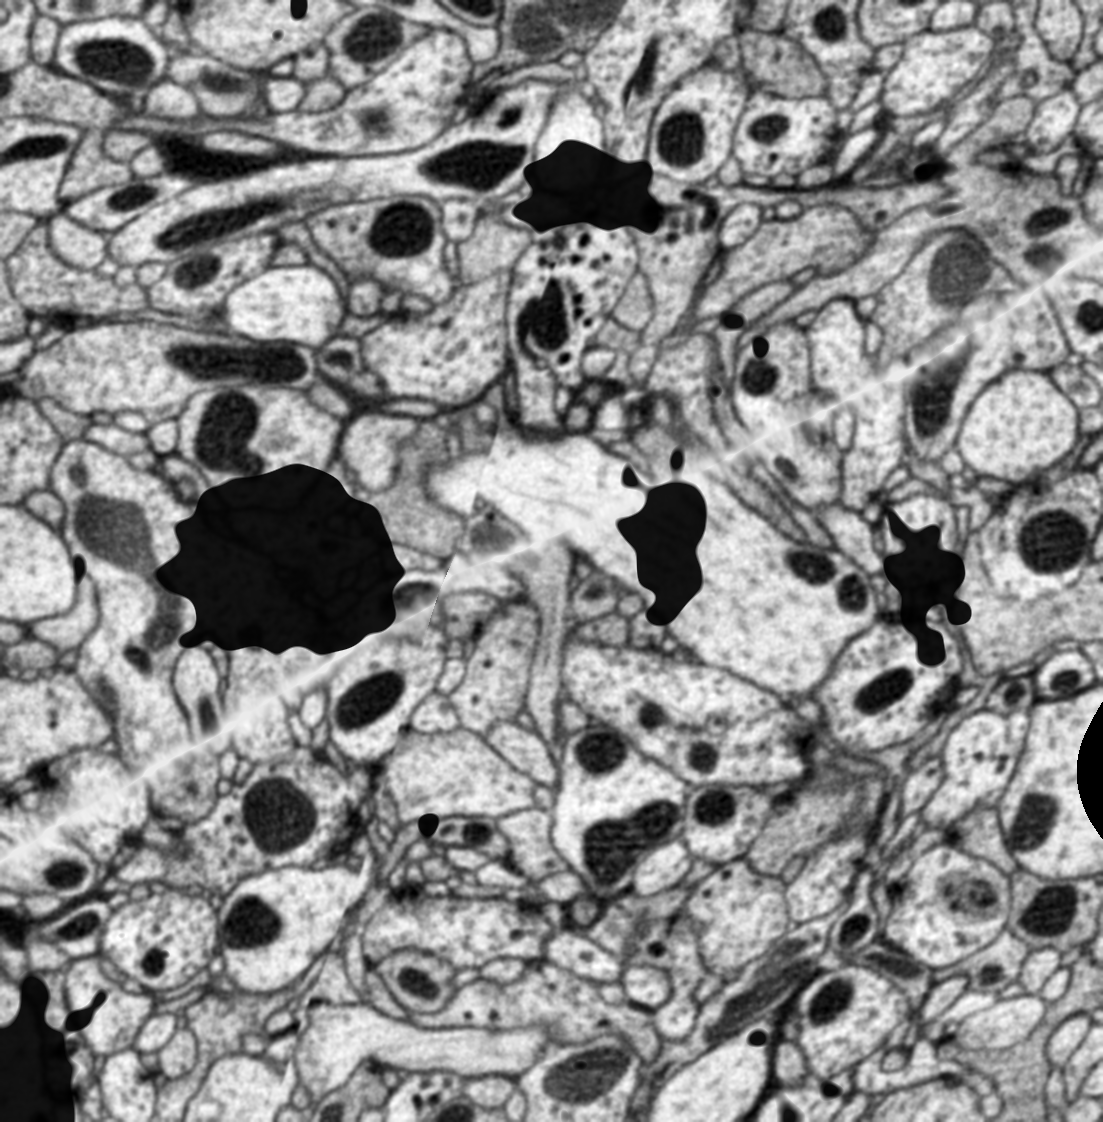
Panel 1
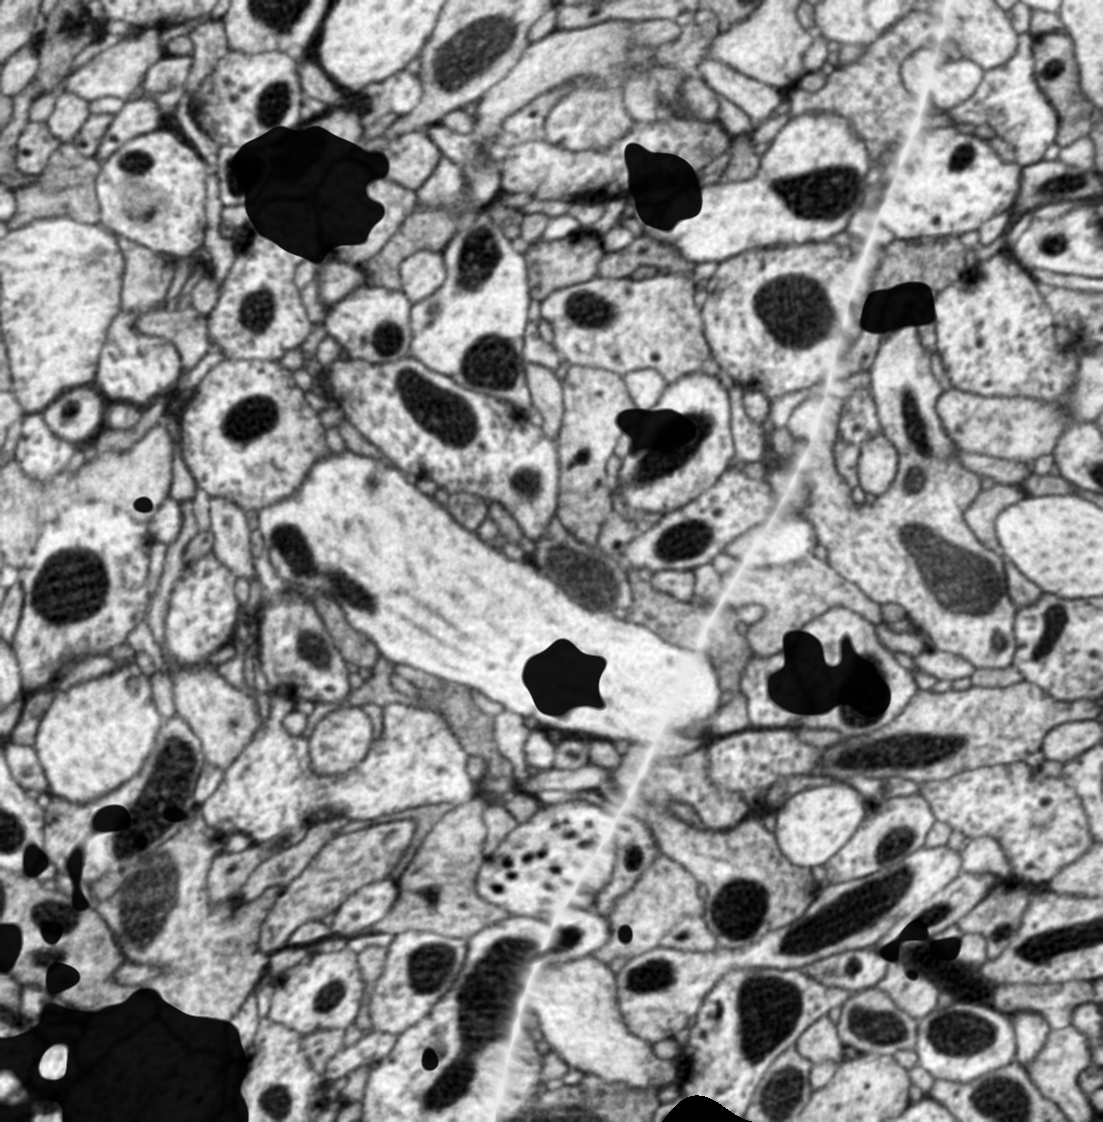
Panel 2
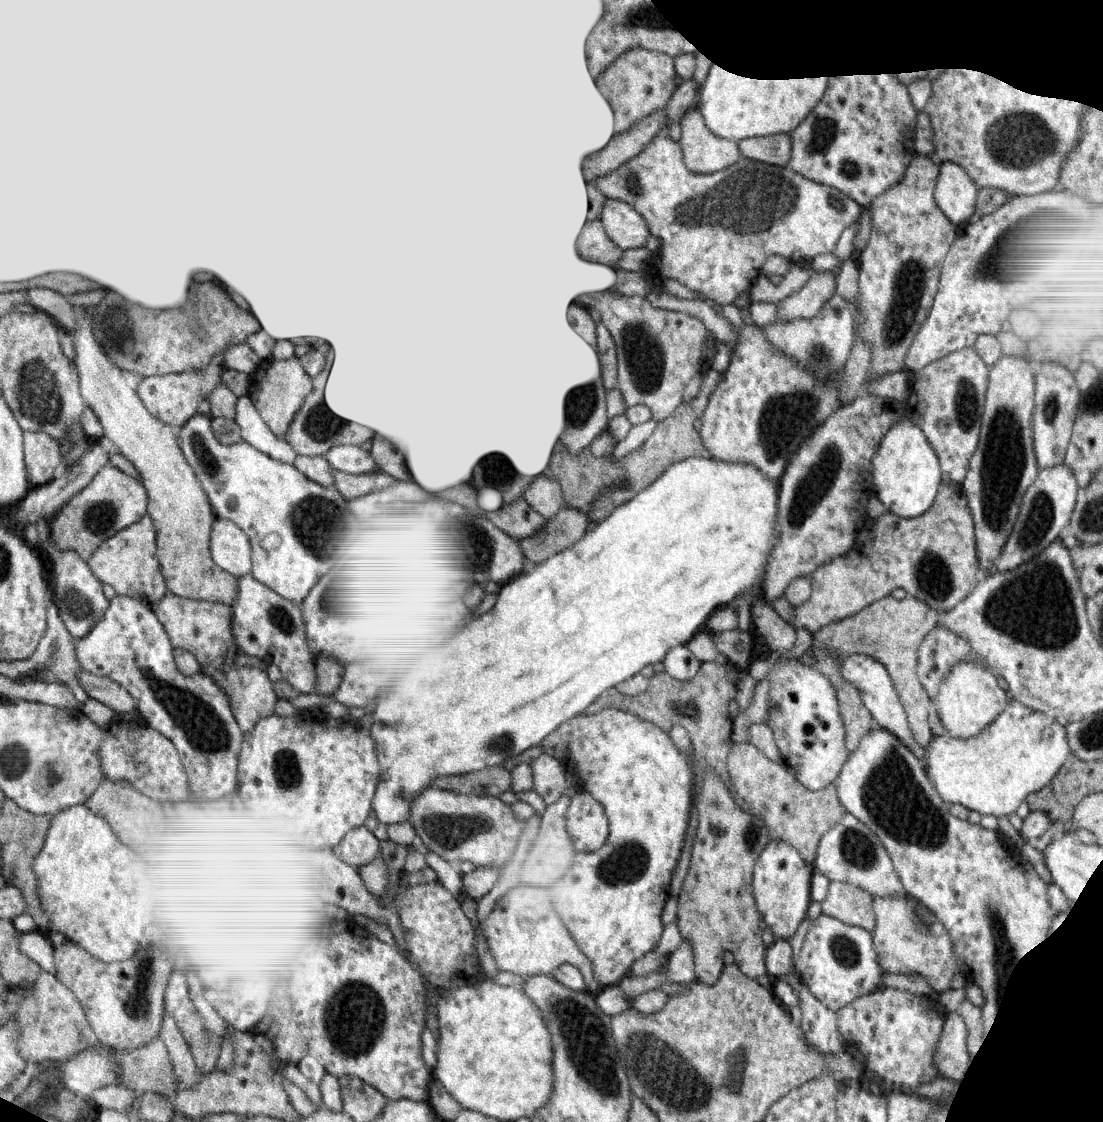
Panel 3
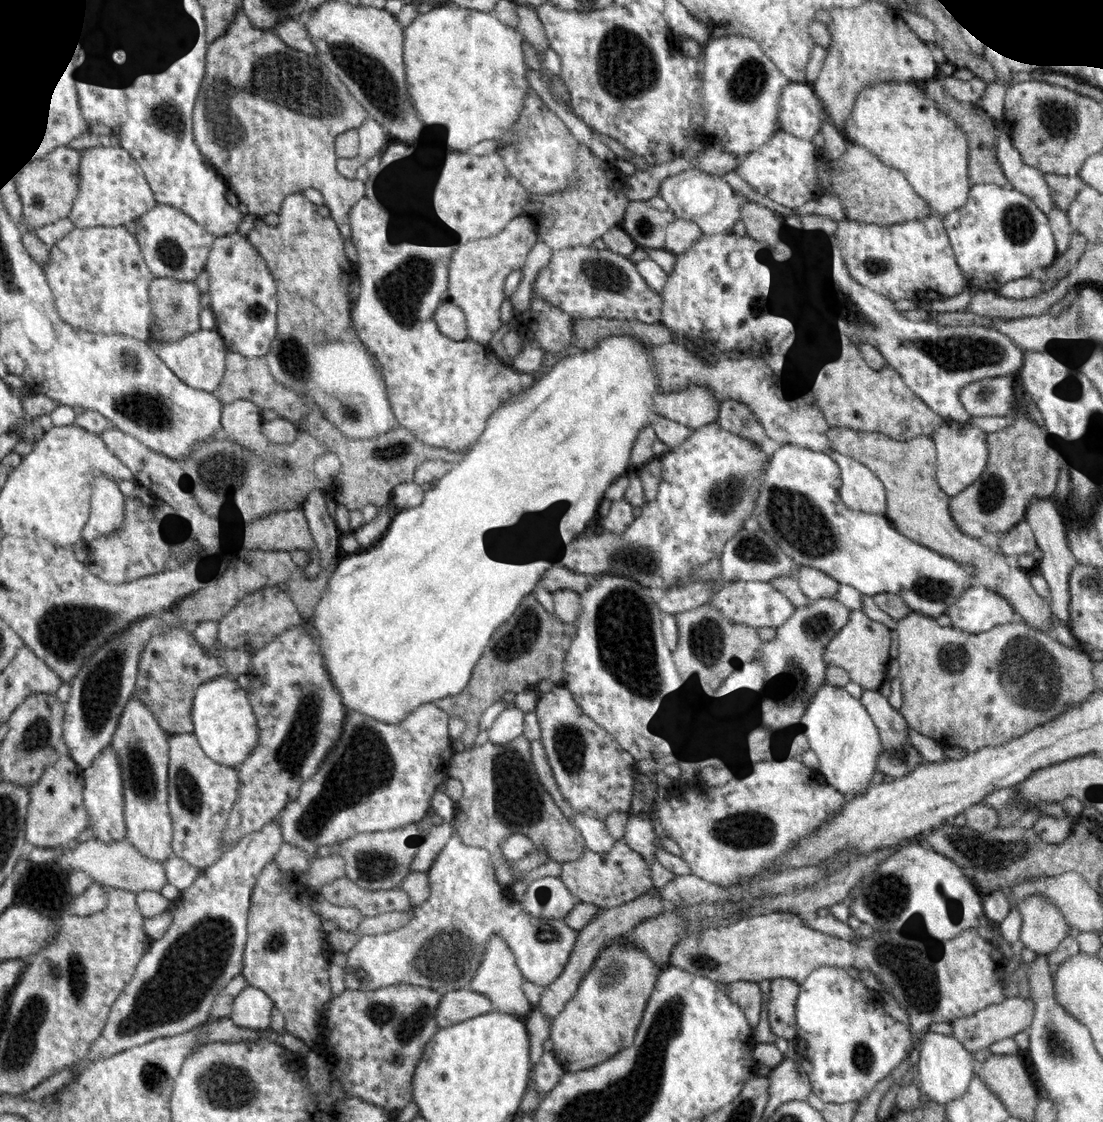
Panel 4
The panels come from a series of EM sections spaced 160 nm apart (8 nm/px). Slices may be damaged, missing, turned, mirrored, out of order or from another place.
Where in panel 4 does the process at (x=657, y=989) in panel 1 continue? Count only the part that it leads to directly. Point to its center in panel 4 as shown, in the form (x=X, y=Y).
(x=1021, y=464)

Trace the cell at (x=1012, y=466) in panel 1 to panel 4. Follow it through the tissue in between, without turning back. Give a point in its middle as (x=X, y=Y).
(x=466, y=81)

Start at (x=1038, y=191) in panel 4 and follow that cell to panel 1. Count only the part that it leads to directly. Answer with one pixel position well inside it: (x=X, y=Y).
(x=941, y=995)

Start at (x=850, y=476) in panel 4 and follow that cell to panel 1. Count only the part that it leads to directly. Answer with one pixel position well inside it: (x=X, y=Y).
(x=659, y=870)

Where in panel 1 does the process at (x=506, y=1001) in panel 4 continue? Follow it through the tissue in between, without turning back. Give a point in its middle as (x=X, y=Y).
(x=63, y=632)

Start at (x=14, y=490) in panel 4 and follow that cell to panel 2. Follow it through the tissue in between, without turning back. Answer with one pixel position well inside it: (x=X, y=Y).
(x=586, y=1028)

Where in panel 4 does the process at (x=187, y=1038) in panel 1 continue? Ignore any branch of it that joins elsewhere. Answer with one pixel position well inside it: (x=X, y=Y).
(x=1005, y=1019)

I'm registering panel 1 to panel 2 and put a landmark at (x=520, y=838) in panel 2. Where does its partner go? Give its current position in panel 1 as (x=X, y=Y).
(x=609, y=291)

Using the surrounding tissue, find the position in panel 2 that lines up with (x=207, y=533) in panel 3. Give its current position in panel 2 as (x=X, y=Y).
(x=418, y=258)

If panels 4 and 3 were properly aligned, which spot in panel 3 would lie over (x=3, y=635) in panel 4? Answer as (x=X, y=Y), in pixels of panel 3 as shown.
(x=1100, y=629)

